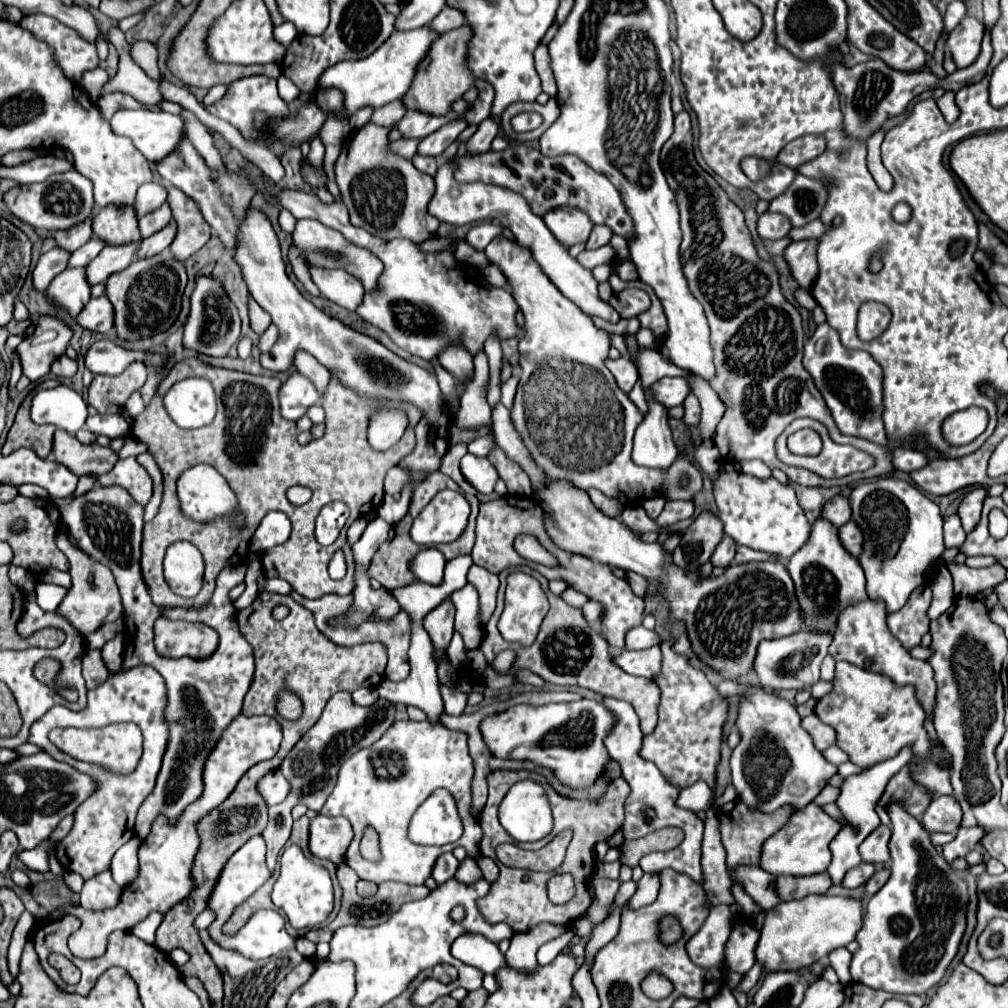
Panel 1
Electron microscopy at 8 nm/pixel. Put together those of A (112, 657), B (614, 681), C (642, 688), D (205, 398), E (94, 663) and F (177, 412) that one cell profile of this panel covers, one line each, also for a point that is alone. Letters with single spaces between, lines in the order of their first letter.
A
B C
D F
E

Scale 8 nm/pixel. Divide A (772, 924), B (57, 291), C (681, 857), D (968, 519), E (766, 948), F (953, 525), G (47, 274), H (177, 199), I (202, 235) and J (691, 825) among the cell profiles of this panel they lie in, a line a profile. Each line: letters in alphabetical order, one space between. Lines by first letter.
A E
B
C J
D
F
G
H I

